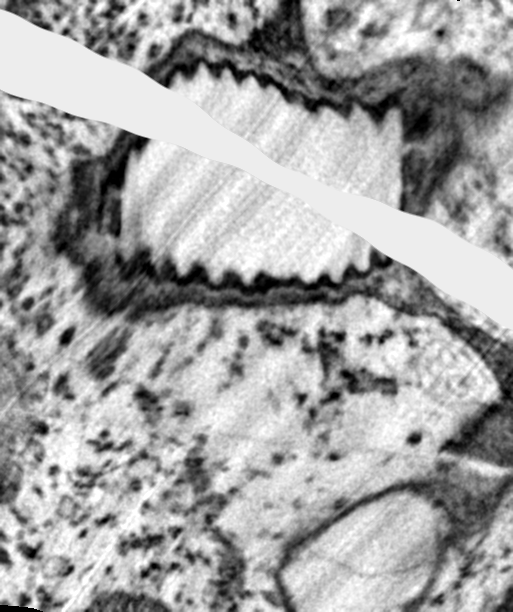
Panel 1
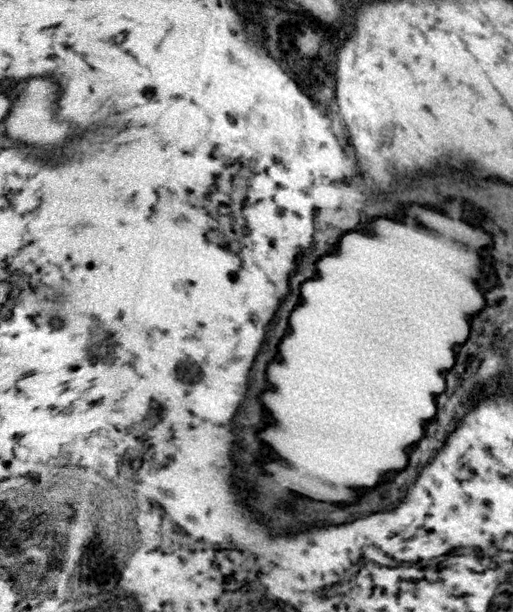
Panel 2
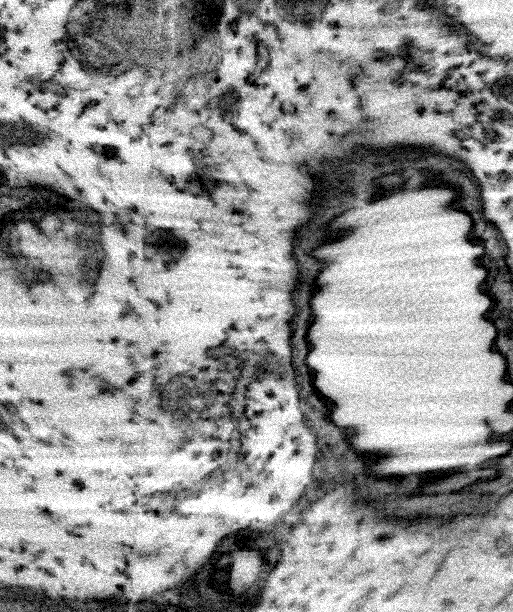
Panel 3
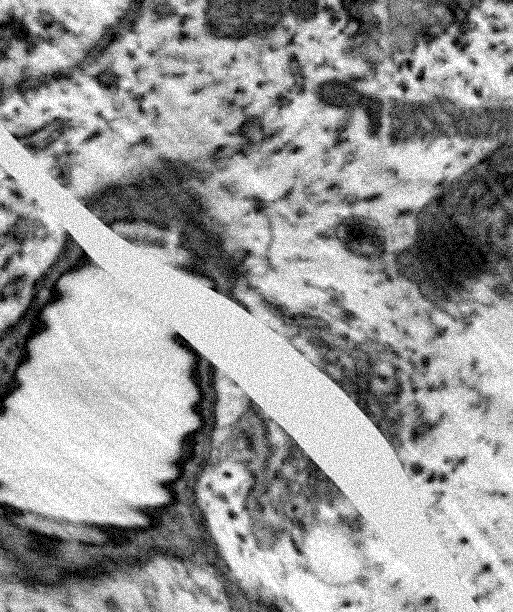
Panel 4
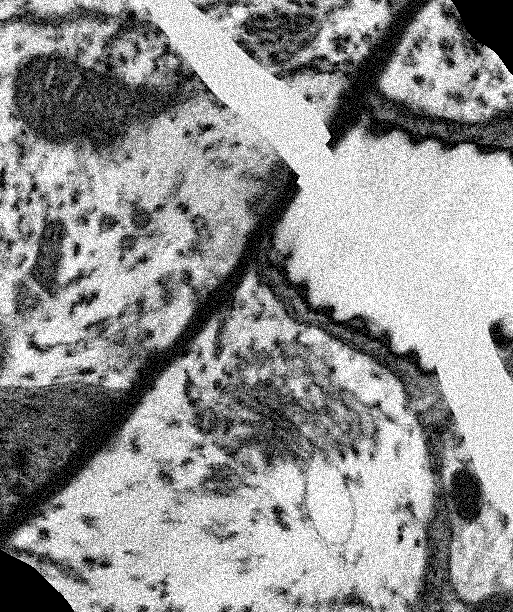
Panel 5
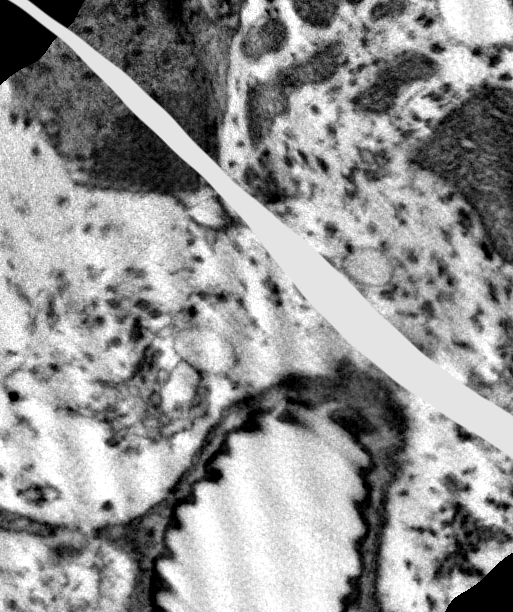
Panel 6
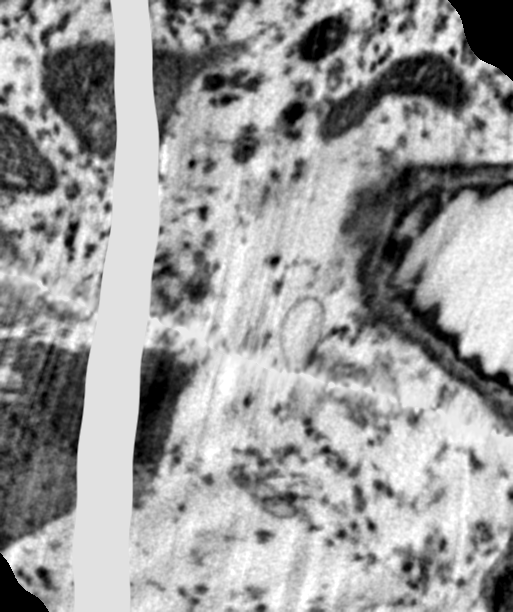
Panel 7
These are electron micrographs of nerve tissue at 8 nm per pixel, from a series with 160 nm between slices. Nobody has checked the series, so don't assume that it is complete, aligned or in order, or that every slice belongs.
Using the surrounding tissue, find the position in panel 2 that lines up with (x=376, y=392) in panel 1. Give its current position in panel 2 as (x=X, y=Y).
(x=222, y=192)

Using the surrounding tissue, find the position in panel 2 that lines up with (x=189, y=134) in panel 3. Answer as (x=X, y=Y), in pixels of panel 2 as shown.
(x=130, y=448)

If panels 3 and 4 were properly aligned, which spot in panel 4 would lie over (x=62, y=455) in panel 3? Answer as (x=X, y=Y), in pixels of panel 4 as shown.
(x=475, y=461)

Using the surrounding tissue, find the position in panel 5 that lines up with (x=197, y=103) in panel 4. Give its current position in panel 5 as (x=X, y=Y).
(x=143, y=128)

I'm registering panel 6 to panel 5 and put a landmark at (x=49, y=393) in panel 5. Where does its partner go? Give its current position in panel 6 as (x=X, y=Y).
(x=221, y=89)

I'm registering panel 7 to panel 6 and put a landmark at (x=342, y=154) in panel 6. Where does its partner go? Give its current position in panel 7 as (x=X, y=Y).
(x=89, y=218)

